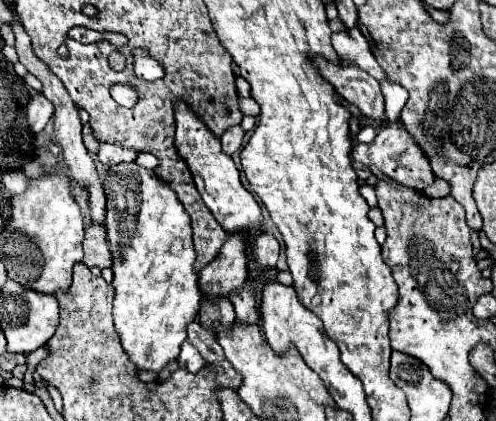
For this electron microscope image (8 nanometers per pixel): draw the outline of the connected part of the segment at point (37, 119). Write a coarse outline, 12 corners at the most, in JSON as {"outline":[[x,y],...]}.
{"outline":[[43,93],[29,99],[25,113],[31,133],[43,131],[53,103]]}

